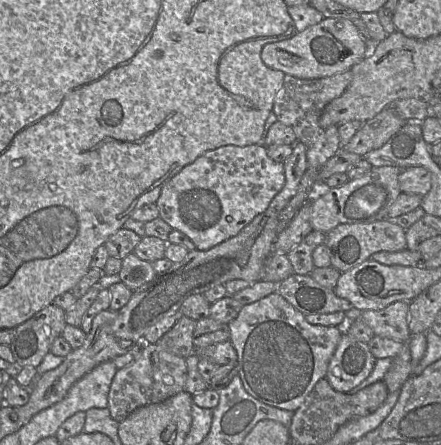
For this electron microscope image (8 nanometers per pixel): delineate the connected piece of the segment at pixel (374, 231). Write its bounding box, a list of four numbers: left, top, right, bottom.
[325,218,407,273]

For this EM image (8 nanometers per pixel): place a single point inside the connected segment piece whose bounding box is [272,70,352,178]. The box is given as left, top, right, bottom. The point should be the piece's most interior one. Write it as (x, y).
(299, 103)

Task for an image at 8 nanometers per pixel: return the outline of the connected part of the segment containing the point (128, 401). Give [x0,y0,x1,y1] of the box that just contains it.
[108,344,186,422]

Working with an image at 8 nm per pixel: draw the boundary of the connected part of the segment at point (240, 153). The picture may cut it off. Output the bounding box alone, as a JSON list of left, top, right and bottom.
[156,144,284,250]

